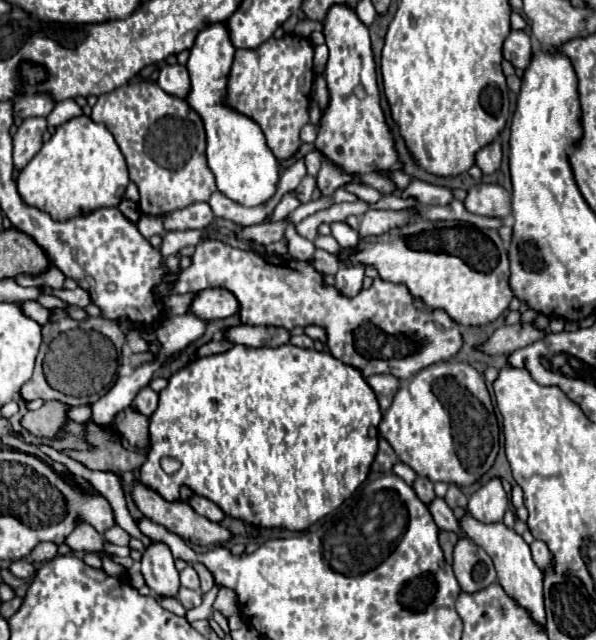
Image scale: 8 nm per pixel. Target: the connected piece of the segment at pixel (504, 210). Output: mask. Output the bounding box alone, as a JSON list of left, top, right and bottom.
[463,184,511,218]

